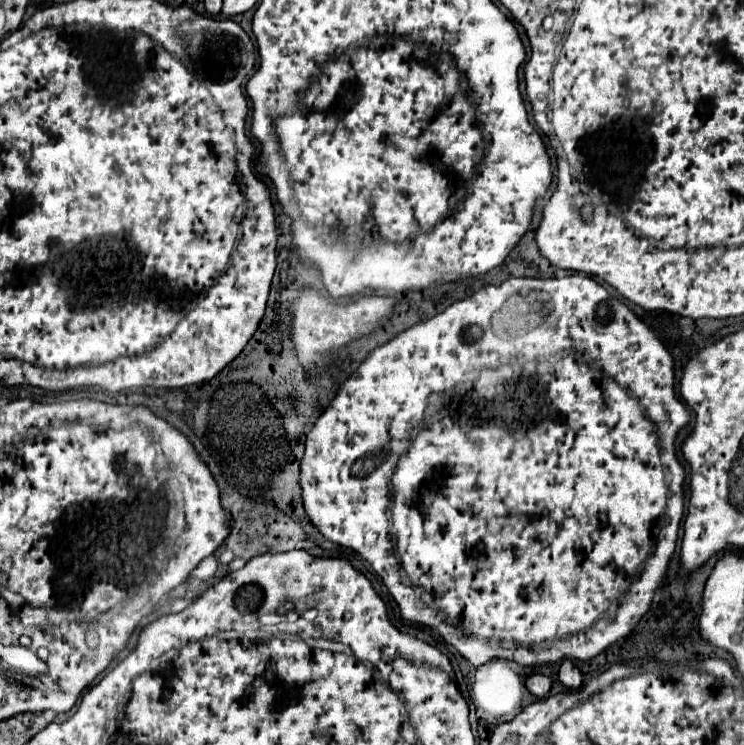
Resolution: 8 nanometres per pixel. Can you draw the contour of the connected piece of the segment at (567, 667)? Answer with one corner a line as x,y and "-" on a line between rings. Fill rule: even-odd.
565,659
559,669
559,681
569,689
579,689
581,687
581,671
569,659

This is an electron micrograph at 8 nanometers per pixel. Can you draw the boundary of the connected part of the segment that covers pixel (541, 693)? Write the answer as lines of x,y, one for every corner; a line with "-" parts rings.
533,673
527,677
525,681
525,687
535,695
535,697
545,697
551,689
551,679
547,675
541,675
541,673

